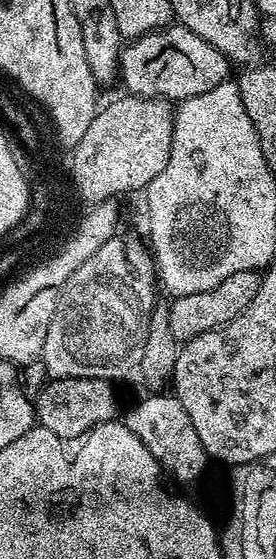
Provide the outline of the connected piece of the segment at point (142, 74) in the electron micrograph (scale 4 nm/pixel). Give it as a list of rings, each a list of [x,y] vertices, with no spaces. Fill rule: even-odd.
[[[172,24],[154,33],[144,34],[133,39],[122,51],[120,56],[120,80],[124,82],[127,93],[136,94],[144,98],[162,98],[171,102],[181,102],[194,96],[210,92],[218,84],[229,79],[229,57],[218,52],[213,45],[185,26]]]

